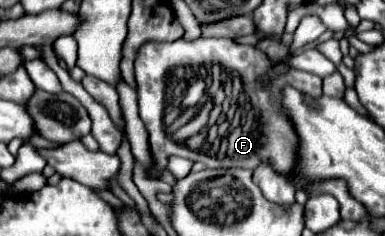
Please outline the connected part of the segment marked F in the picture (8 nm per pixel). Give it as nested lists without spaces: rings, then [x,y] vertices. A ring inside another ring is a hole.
[[[199,37],[195,41],[177,39],[175,43],[143,43],[143,47],[139,47],[139,55],[135,57],[137,105],[139,105],[139,117],[149,133],[149,147],[157,169],[165,171],[169,157],[175,155],[191,161],[201,161],[207,167],[255,169],[259,163],[269,161],[277,173],[287,177],[297,161],[297,135],[287,115],[279,109],[279,89],[283,85],[293,85],[305,95],[321,97],[321,77],[311,75],[307,71],[291,69],[287,75],[267,81],[265,73],[269,67],[273,67],[273,63],[259,49],[251,45],[237,45],[231,39]],[[209,65],[221,65],[225,71],[237,71],[241,75],[241,85],[237,87],[231,99],[225,99],[229,103],[221,105],[219,115],[209,115],[213,119],[205,129],[207,131],[205,145],[201,145],[201,151],[195,151],[185,145],[173,143],[163,129],[165,81],[169,71],[173,71],[175,67],[209,67]],[[243,115],[253,115],[253,119]]]

